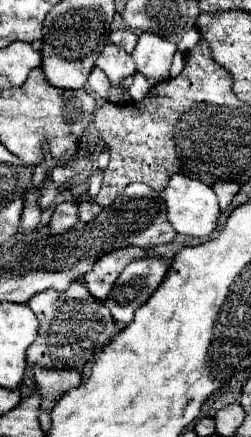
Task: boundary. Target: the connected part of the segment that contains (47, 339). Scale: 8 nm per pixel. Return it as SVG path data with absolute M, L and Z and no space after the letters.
M81 281L71 283L67 291L47 289L39 295L33 295L33 299L27 305L33 309L39 321L39 335L33 341L33 345L27 349L29 367L25 371L25 377L29 381L33 381L33 373L31 373L33 365L41 365L47 369L63 367L63 369L81 371L85 363L93 359L93 355L97 357L105 349L105 345L113 339L115 321L109 315L109 309L105 307L105 303L91 297L91 293Z

